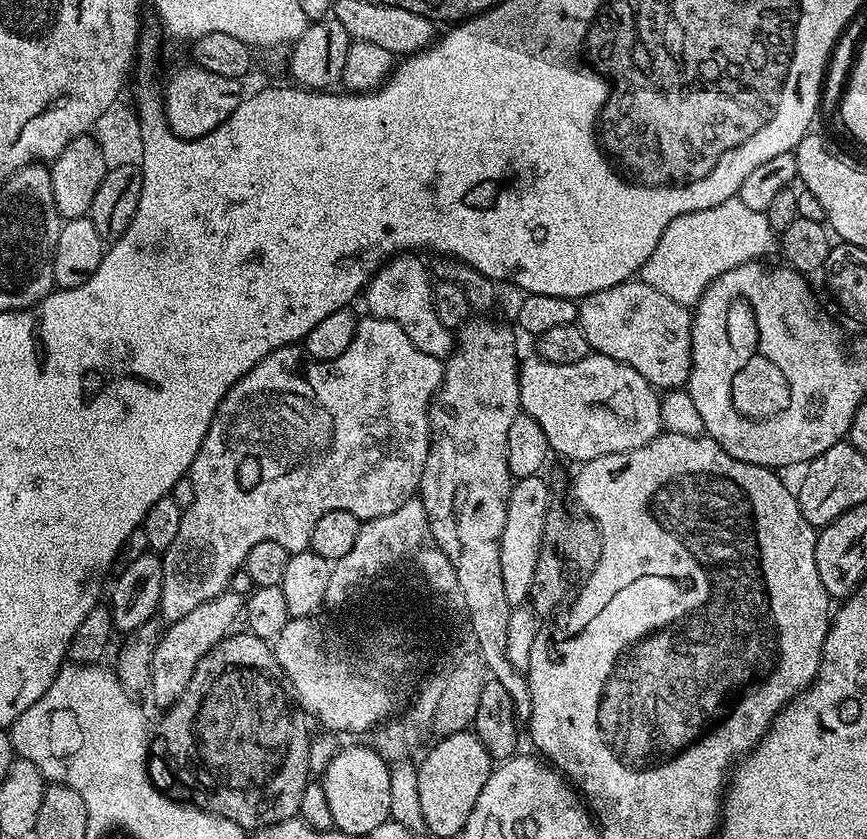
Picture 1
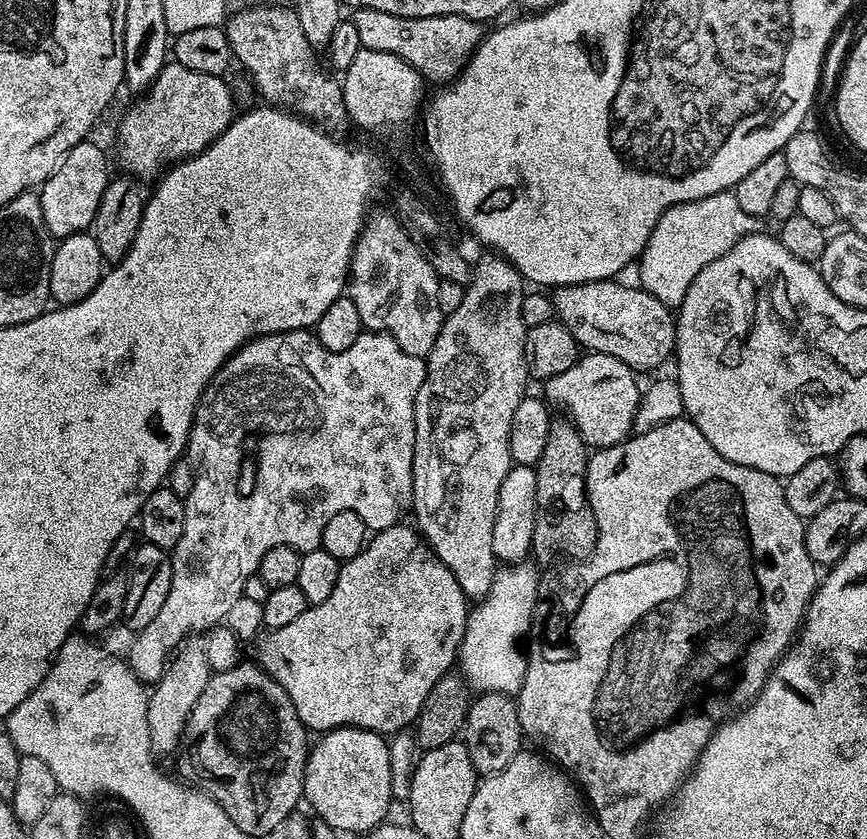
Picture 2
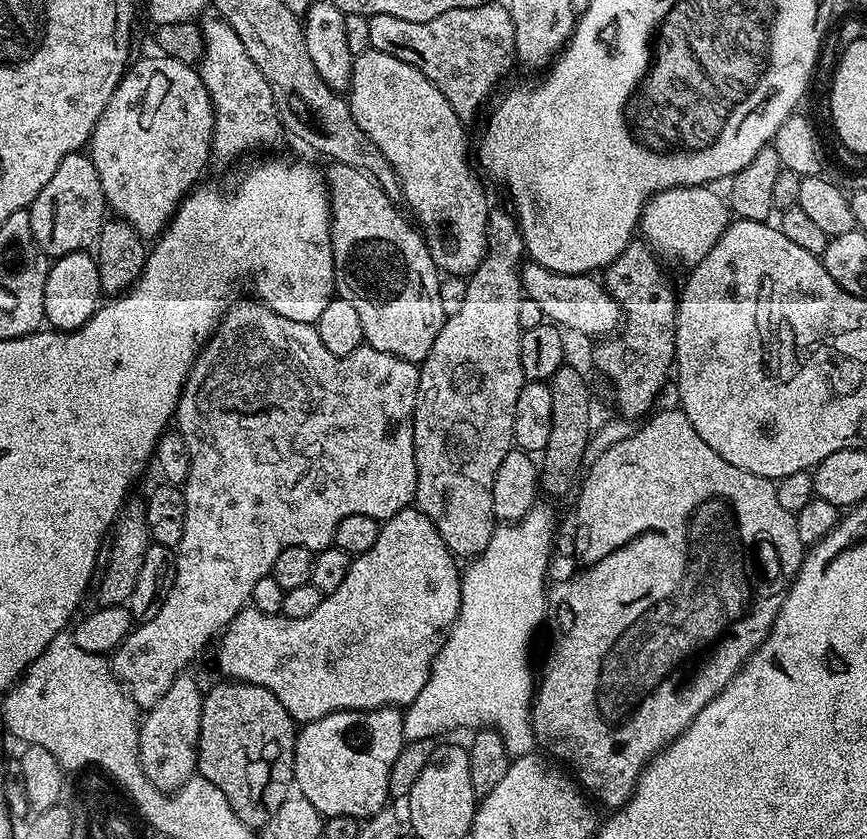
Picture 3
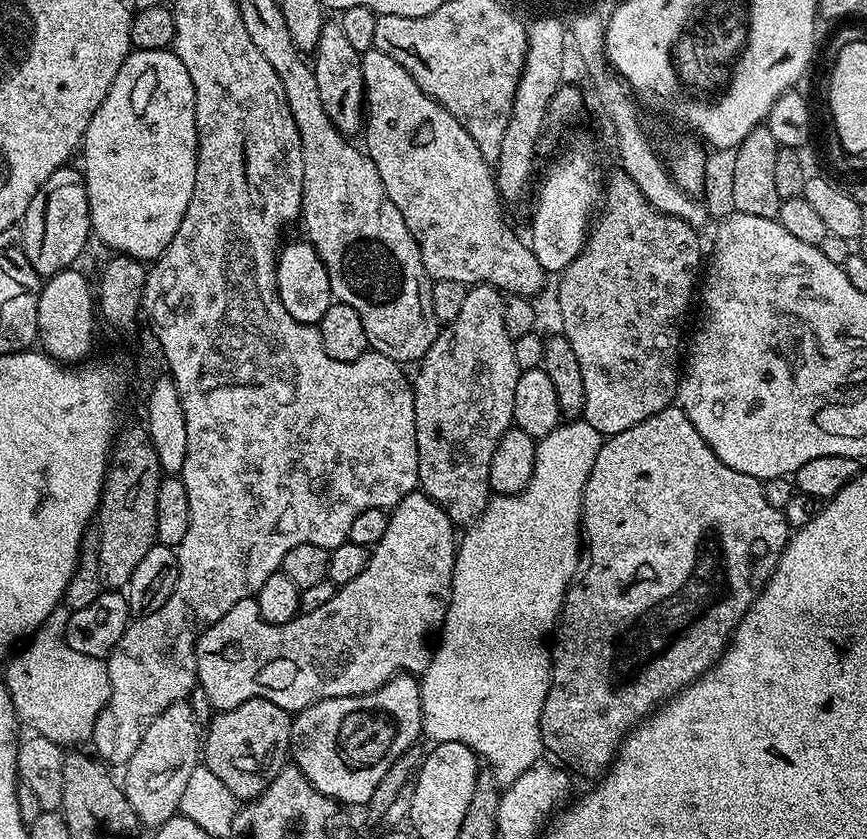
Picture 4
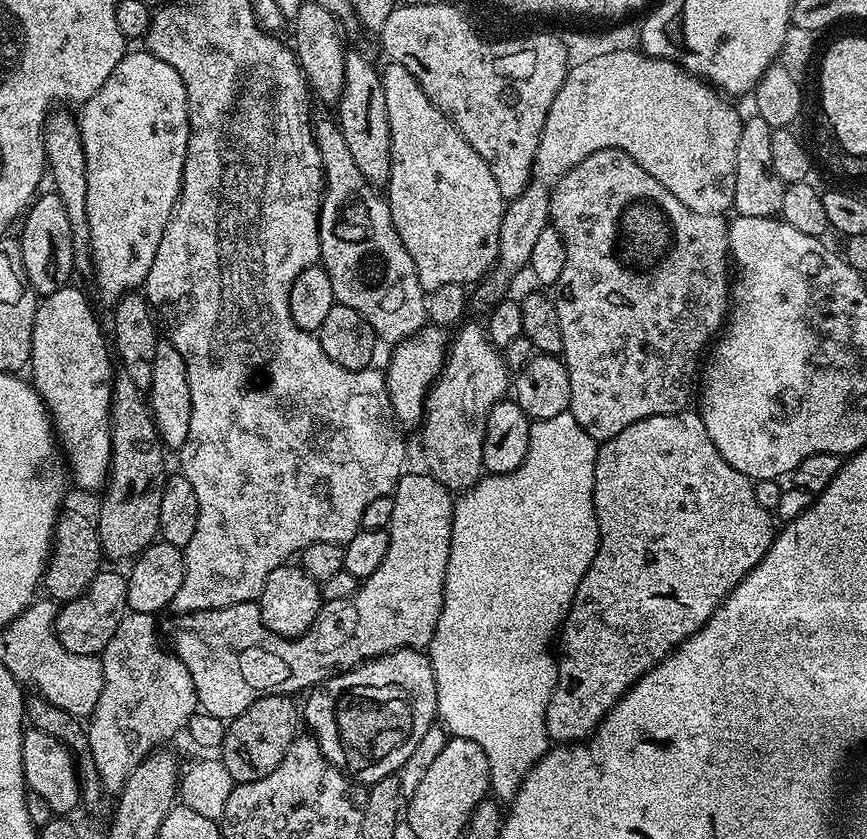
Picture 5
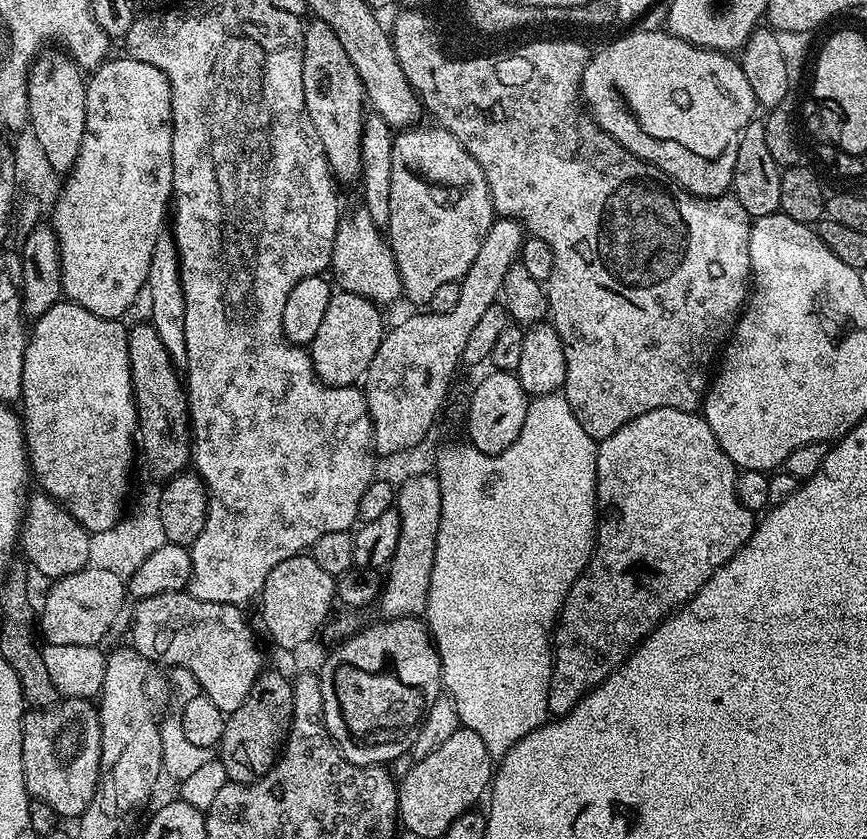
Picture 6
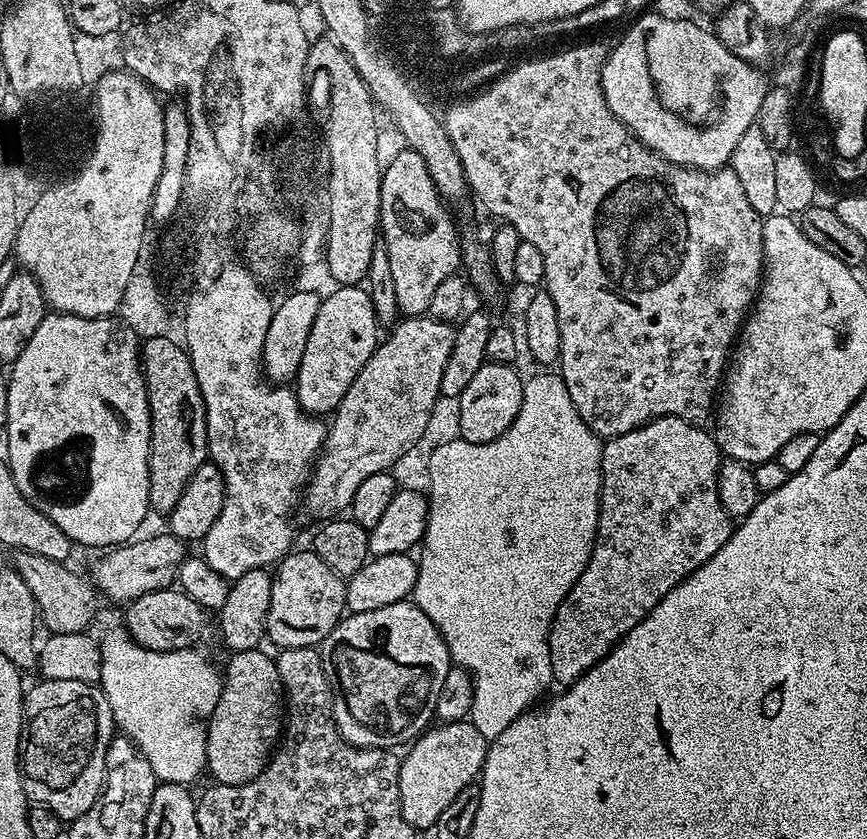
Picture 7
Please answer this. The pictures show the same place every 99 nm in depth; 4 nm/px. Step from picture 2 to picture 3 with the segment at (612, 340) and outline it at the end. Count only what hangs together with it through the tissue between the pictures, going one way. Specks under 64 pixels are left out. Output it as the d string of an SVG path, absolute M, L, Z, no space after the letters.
M528 262L520 270L520 287L527 299L538 302L545 321L569 333L572 331L580 336L607 338L621 327L620 303L611 296L595 275L571 276L561 272L551 272L546 270L546 266Z

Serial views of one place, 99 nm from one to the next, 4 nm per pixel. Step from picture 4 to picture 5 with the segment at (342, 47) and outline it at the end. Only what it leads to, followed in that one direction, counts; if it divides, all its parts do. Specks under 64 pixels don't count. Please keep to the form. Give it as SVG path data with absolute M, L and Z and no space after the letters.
M352 49L344 56L343 92L336 103L336 110L336 121L353 155L354 166L372 185L385 187L390 172L390 128L385 92L382 90L379 69Z

